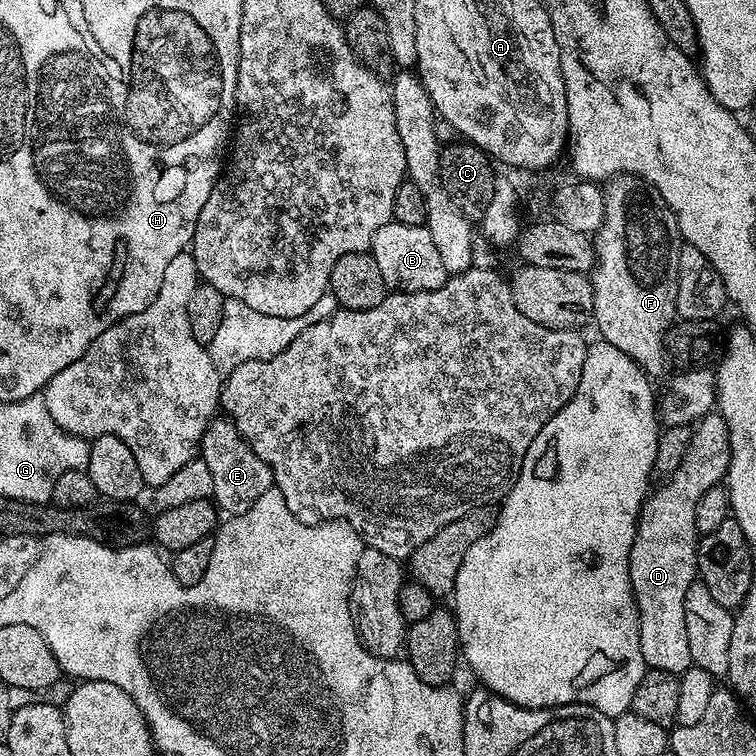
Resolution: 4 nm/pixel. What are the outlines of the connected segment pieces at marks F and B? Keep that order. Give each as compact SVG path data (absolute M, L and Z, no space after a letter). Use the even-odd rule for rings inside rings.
M613 176L602 189L605 216L600 228L594 233L596 263L590 273L594 290L592 320L600 331L599 339L605 340L610 346L618 346L622 354L638 362L649 378L657 378L664 372L664 363L669 363L666 337L677 319L678 254L682 243L678 222L663 198L636 176Z
M389 222L374 234L371 254L374 262L378 262L378 270L382 270L382 278L389 289L398 292L429 292L438 290L447 282L450 273L442 266L442 257L434 247L434 238L430 238L430 230L423 224L406 226Z

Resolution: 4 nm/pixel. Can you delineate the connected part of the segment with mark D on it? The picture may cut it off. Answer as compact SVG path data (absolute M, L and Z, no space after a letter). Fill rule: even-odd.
M713 410L707 416L696 421L692 428L692 437L686 448L681 465L663 482L661 488L653 487L644 498L640 517L636 520L634 546L630 546L630 586L638 606L640 619L640 645L642 658L648 668L666 670L677 674L693 667L690 658L690 642L686 638L686 590L697 583L696 545L698 533L695 526L695 507L706 490L719 485L727 477L730 466L730 438L726 422L720 413Z

